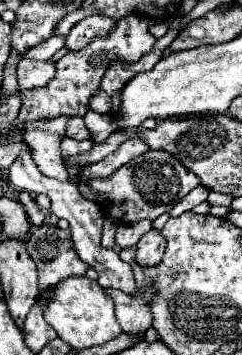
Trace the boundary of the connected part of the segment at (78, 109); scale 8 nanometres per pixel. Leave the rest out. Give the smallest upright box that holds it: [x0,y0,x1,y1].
[19,16,155,122]

